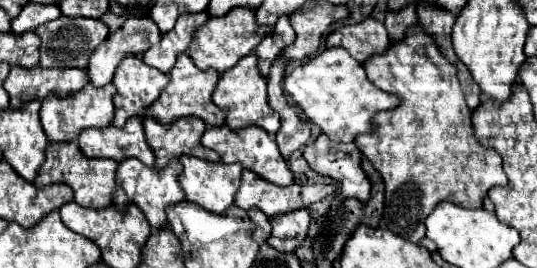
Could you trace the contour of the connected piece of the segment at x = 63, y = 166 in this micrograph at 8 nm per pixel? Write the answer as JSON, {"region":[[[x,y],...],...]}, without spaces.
{"region":[[[48,143],[46,161],[44,161],[42,169],[38,171],[38,177],[36,177],[34,185],[38,185],[42,189],[42,187],[48,187],[52,183],[64,183],[64,185],[72,187],[76,203],[80,207],[106,209],[106,207],[114,205],[116,169],[118,169],[116,161],[86,161],[76,143],[74,145],[70,145],[70,143],[62,143],[62,145]]]}

